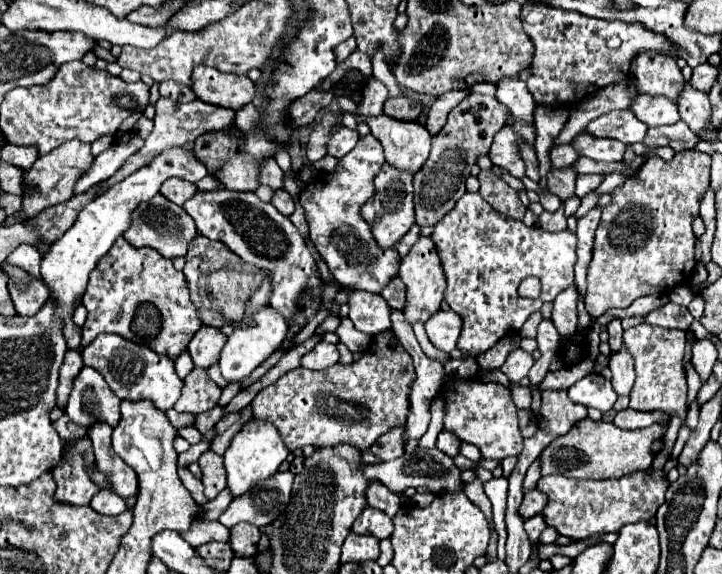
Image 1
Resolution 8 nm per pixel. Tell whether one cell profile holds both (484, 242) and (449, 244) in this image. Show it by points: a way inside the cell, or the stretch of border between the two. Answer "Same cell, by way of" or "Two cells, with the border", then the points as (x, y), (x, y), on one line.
Same cell, by way of (466, 240)

